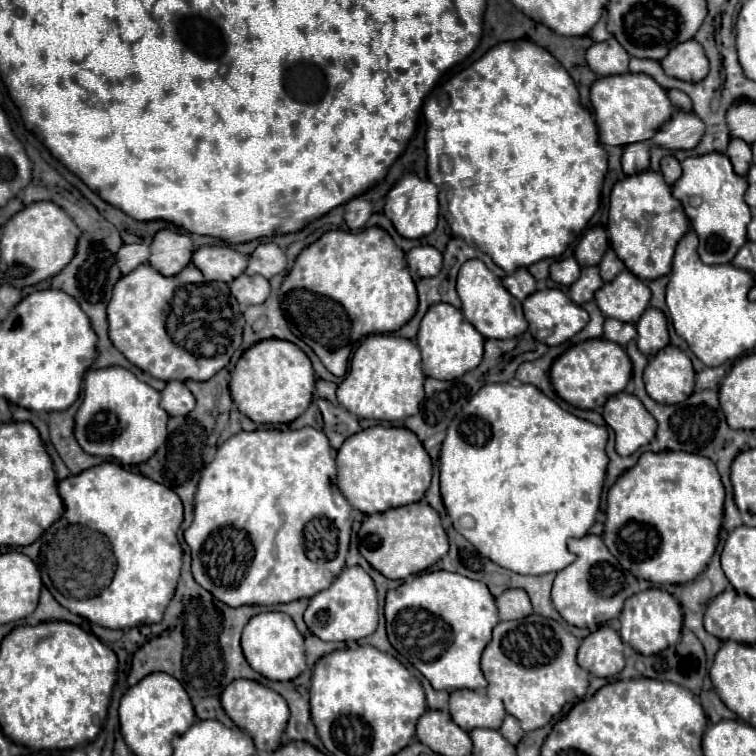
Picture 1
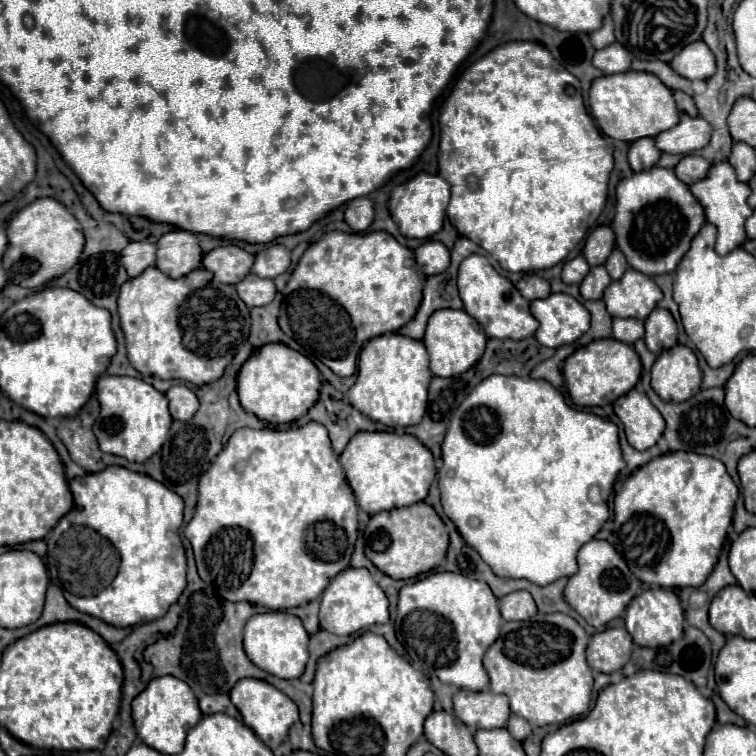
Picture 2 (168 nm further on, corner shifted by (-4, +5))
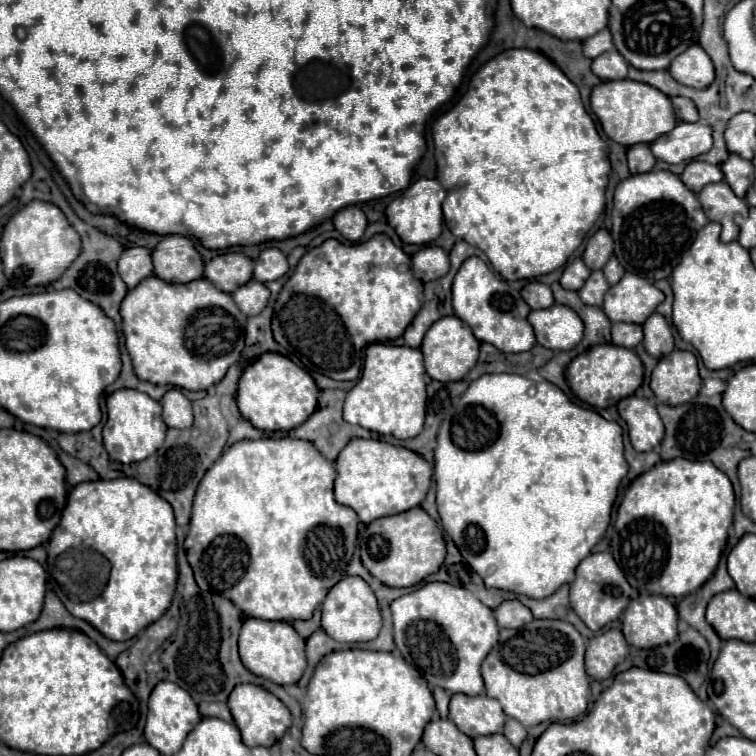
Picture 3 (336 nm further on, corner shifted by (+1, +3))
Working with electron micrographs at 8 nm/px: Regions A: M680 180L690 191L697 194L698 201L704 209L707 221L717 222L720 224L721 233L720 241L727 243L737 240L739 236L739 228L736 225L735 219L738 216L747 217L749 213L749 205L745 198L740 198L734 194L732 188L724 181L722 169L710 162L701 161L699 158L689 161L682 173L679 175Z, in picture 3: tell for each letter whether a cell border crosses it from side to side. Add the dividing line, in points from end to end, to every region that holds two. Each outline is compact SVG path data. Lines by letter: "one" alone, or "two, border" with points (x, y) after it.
A: two, border (723, 179), (708, 183), (698, 194)

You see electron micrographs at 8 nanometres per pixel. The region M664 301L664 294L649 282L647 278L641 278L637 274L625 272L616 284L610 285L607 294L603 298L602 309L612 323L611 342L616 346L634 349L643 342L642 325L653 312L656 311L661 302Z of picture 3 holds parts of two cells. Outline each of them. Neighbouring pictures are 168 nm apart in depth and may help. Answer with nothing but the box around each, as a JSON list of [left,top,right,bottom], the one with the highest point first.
[[602,272,664,325],[611,323,643,349]]

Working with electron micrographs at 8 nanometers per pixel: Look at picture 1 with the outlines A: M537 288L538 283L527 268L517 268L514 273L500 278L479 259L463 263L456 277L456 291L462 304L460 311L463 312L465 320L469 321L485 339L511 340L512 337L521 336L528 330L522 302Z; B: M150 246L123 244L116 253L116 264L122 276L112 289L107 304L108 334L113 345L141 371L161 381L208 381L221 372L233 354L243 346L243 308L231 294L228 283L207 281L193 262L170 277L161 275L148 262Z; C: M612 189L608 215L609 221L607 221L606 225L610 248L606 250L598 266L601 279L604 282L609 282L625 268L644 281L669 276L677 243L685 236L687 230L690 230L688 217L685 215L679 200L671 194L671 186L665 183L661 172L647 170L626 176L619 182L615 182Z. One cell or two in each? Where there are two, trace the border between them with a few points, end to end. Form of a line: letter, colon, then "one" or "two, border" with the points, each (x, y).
A: two, border (501, 278), (501, 283), (521, 302)
B: two, border (148, 262), (139, 264), (131, 271), (122, 275)
C: two, border (610, 248), (619, 257), (626, 267)

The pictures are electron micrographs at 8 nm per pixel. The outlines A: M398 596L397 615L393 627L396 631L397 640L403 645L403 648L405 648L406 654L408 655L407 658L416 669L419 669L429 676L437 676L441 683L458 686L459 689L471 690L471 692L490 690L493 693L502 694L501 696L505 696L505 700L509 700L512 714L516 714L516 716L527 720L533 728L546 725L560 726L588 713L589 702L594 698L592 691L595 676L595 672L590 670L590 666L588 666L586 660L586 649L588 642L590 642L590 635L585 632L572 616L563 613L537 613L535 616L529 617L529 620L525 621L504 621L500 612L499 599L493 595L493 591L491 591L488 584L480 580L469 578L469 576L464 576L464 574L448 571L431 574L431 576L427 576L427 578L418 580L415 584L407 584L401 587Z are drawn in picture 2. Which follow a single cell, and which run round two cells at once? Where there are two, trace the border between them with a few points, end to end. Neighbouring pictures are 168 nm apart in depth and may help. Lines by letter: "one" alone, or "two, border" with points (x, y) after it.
A: two, border (504, 621), (501, 624), (499, 635), (488, 646), (481, 660), (489, 680), (488, 689)

